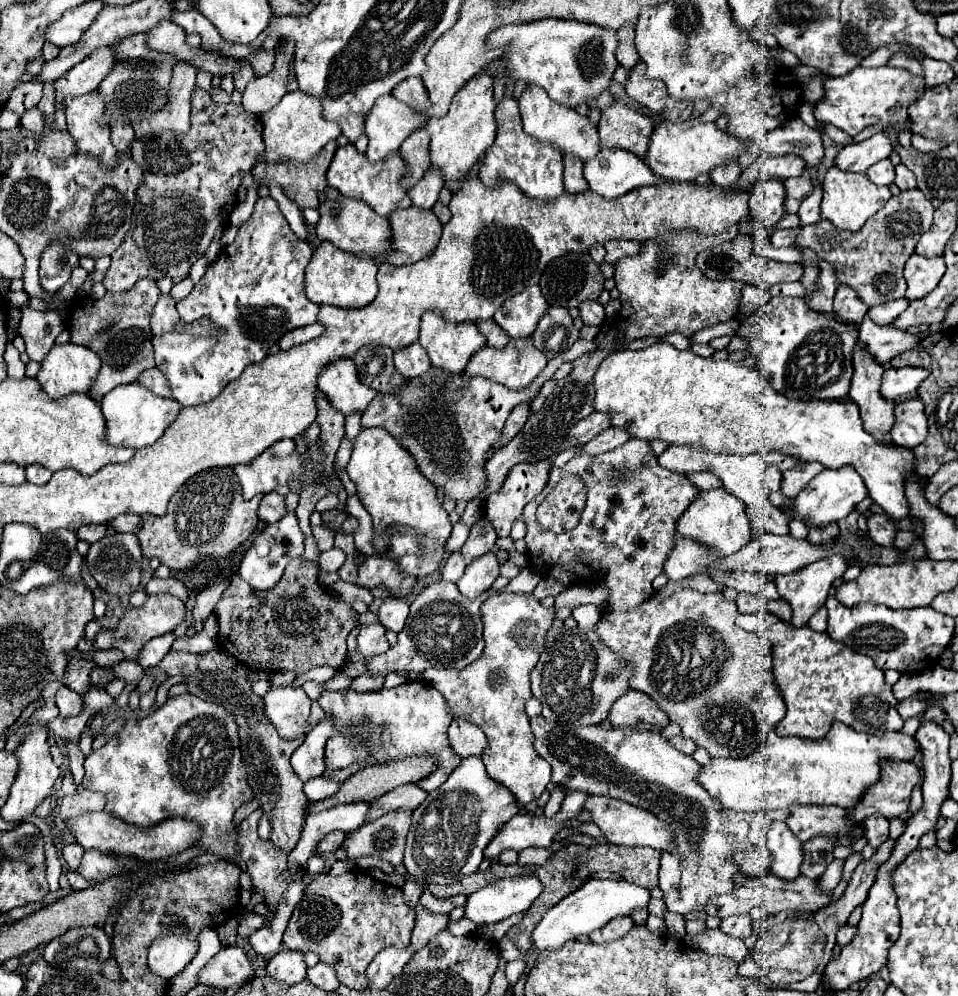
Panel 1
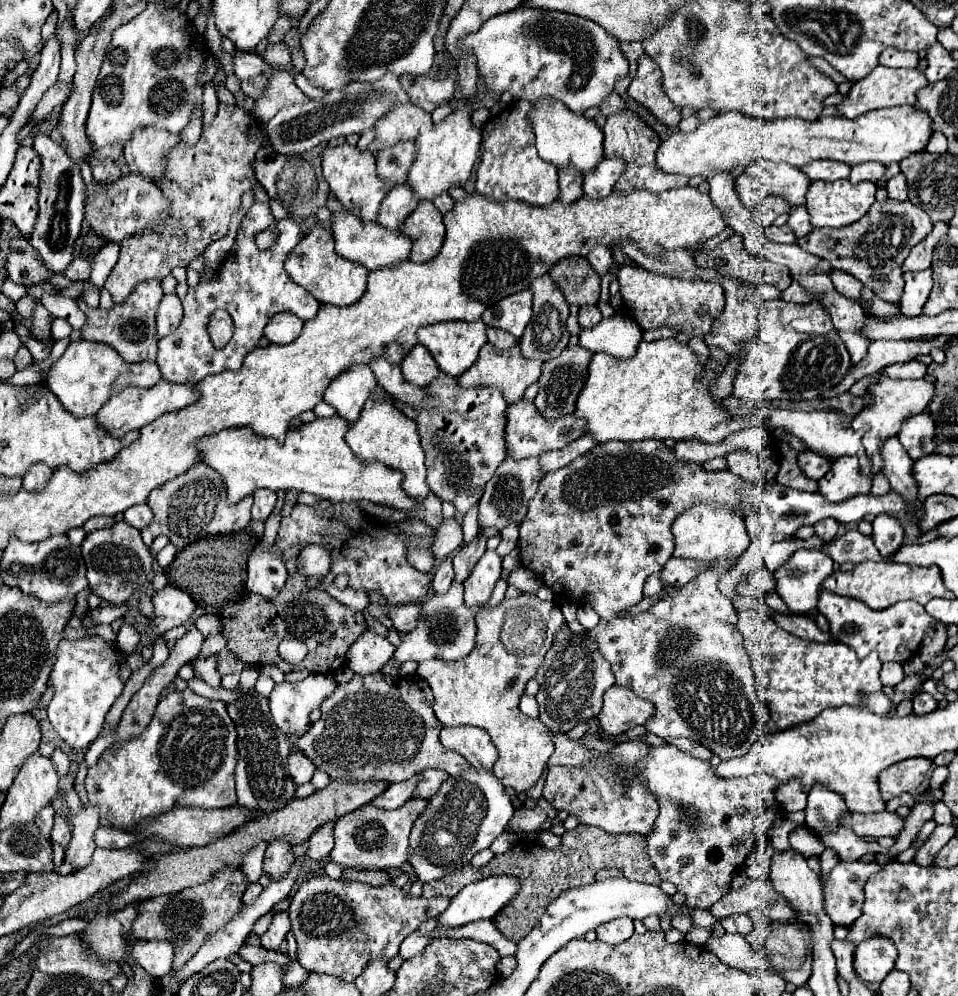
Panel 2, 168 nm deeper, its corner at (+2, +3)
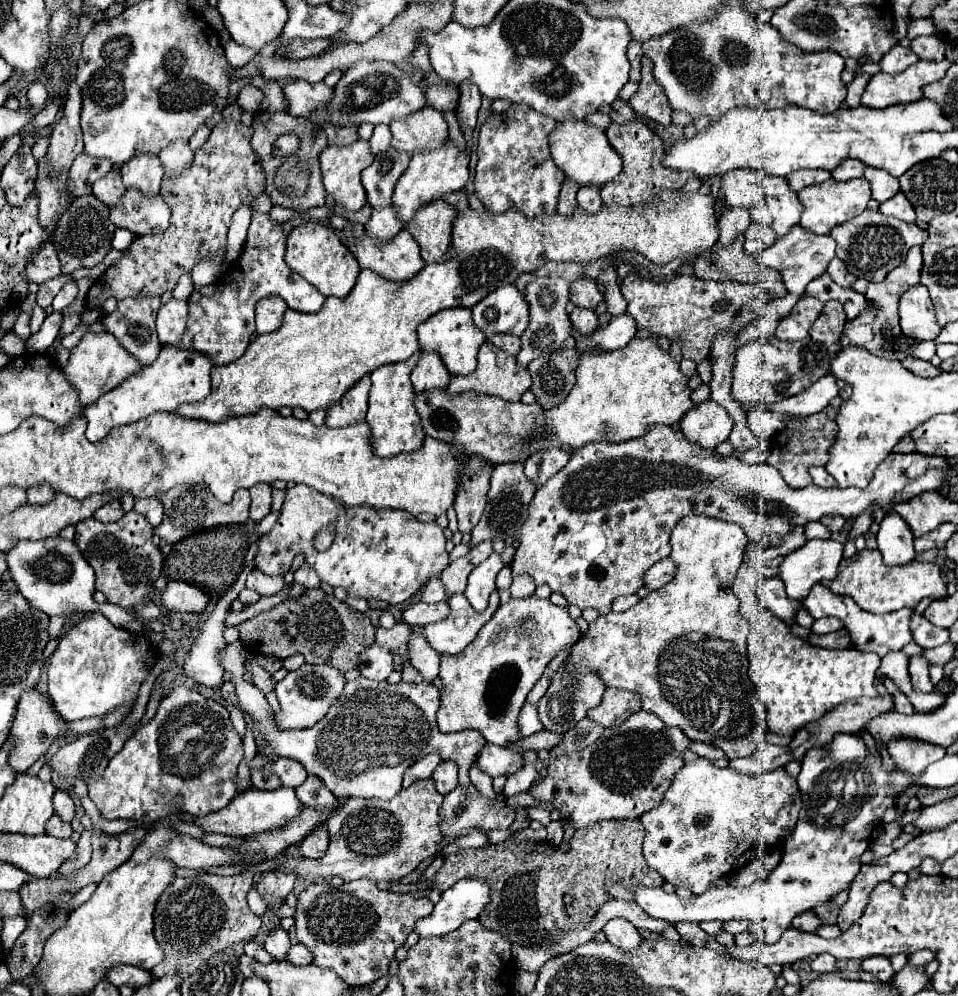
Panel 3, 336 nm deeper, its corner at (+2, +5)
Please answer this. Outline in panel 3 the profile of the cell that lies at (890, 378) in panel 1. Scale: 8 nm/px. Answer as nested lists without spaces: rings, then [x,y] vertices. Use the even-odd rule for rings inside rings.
[[[906,358],[906,360],[902,360],[902,366],[916,376],[938,376],[942,372],[940,368],[932,366],[930,362],[924,362],[924,360],[918,360],[918,358]]]

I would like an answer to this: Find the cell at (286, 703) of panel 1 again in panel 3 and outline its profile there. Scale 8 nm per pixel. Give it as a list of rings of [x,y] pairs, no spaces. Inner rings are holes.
[[[302,664],[298,670],[290,672],[282,682],[276,684],[276,696],[280,700],[280,714],[276,714],[276,724],[284,730],[292,728],[310,728],[320,718],[324,718],[326,710],[338,700],[346,686],[346,678],[340,670],[326,664]]]

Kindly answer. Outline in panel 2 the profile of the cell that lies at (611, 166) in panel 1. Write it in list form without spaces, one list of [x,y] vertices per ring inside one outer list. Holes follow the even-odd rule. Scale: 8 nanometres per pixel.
[[[604,158],[596,170],[584,174],[584,194],[590,198],[606,198],[618,182],[618,176],[622,176],[624,166],[624,160]]]

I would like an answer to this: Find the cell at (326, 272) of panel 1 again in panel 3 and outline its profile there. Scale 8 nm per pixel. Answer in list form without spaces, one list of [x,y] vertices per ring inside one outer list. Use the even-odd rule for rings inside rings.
[[[306,222],[302,226],[296,226],[286,240],[286,264],[306,278],[312,286],[316,286],[324,296],[336,296],[346,298],[350,290],[356,284],[356,278],[360,274],[360,266],[356,258],[350,254],[346,244],[340,240],[340,236],[334,232],[332,226],[322,222]]]

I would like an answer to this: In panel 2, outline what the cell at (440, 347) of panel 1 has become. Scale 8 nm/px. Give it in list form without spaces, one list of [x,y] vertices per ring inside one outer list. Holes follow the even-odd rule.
[[[478,320],[478,322],[438,322],[430,326],[420,326],[418,342],[430,350],[432,358],[436,360],[442,372],[458,378],[476,362],[480,348],[486,344],[486,324]]]

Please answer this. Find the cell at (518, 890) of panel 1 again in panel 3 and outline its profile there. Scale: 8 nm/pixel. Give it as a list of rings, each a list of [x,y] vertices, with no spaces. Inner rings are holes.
[[[466,878],[442,892],[442,898],[434,906],[432,914],[420,918],[414,932],[420,938],[444,936],[456,930],[462,922],[478,918],[484,906],[490,902],[490,886],[478,878]]]

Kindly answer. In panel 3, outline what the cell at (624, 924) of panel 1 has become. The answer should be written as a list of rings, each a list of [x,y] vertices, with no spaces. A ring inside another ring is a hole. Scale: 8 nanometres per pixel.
[[[614,918],[604,926],[604,934],[608,938],[610,944],[622,948],[622,950],[634,950],[642,938],[638,934],[638,930],[624,918]]]

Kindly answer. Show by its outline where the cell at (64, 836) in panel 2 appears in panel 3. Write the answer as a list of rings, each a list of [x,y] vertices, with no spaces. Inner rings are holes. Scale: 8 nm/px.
[[[56,790],[56,794],[54,794],[54,812],[64,822],[72,822],[72,818],[74,818],[74,802],[64,790]]]

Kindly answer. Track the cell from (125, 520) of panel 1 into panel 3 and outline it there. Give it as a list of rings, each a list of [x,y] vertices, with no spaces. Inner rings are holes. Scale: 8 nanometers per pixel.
[[[138,498],[134,504],[134,510],[144,514],[152,526],[158,526],[164,516],[164,508],[158,498]]]

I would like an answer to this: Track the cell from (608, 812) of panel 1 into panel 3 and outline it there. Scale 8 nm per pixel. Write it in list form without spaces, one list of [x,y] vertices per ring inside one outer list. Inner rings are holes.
[[[640,710],[622,722],[620,726],[606,728],[602,736],[590,744],[588,748],[574,752],[570,756],[560,756],[548,764],[546,778],[540,784],[530,788],[530,794],[538,800],[550,802],[560,812],[560,822],[570,828],[584,828],[598,820],[624,820],[624,818],[640,818],[644,812],[658,806],[668,790],[674,774],[680,766],[684,766],[684,752],[692,744],[682,730],[666,726],[656,714]]]

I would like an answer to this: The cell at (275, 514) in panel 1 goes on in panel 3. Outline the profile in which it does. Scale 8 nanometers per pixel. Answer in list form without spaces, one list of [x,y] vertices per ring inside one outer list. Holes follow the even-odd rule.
[[[256,484],[250,488],[252,504],[250,504],[250,520],[258,522],[270,512],[270,484]]]

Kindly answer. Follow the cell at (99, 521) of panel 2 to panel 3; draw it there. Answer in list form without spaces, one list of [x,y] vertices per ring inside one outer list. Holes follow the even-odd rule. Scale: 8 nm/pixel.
[[[112,500],[112,502],[108,502],[106,506],[102,506],[94,512],[94,518],[100,520],[100,522],[116,522],[122,516],[124,516],[124,510],[120,506],[120,500]]]

